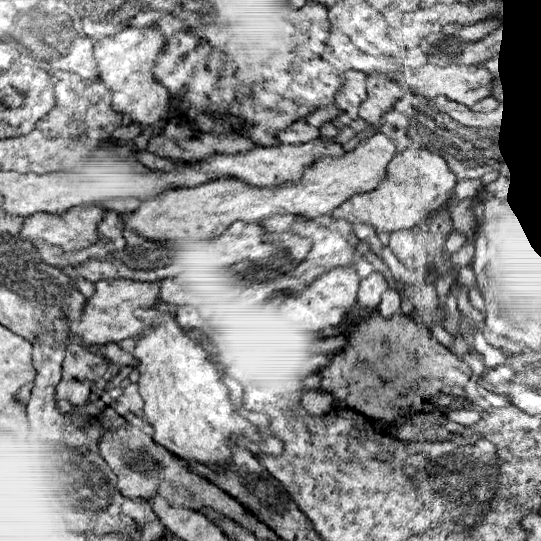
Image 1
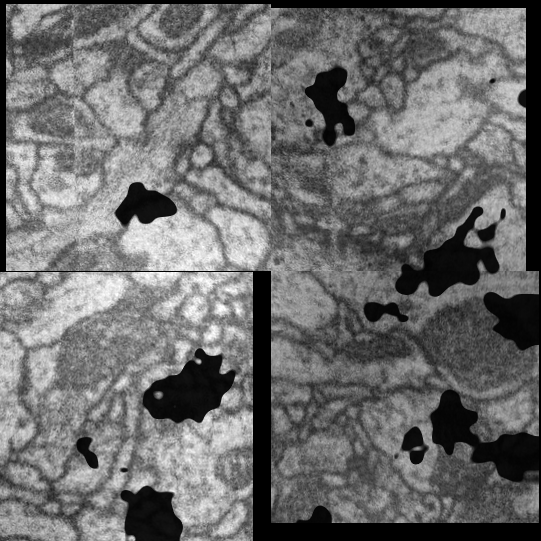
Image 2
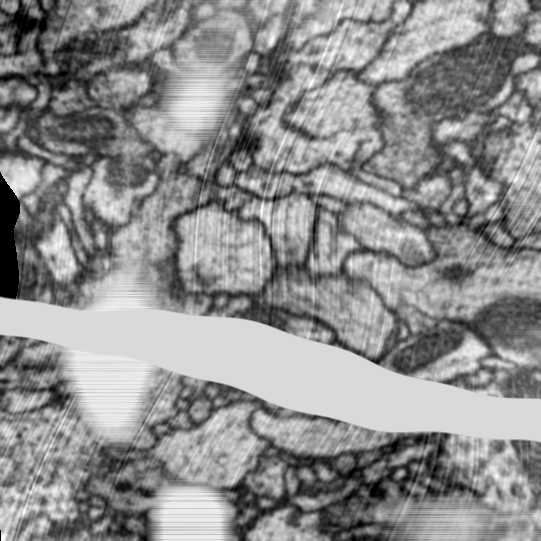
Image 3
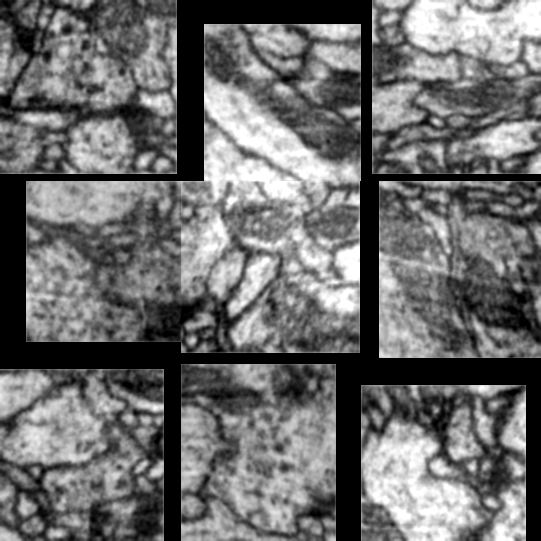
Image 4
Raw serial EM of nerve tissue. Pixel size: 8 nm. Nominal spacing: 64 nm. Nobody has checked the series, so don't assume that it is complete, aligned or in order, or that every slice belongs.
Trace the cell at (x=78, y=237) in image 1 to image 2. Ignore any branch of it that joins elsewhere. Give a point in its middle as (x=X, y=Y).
(x=12, y=519)

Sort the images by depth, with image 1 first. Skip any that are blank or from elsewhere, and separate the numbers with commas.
1, 4, 3, 2

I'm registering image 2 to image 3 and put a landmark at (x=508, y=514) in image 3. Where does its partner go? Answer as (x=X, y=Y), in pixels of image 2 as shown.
(x=419, y=484)

